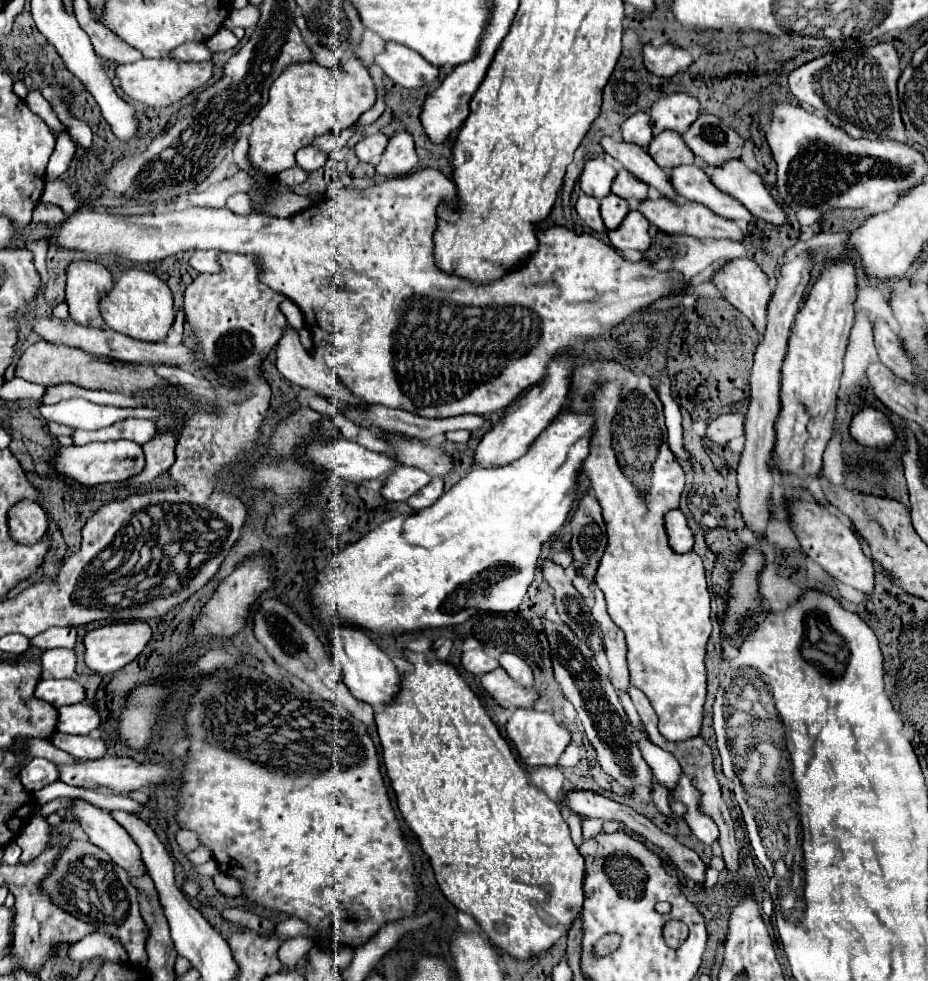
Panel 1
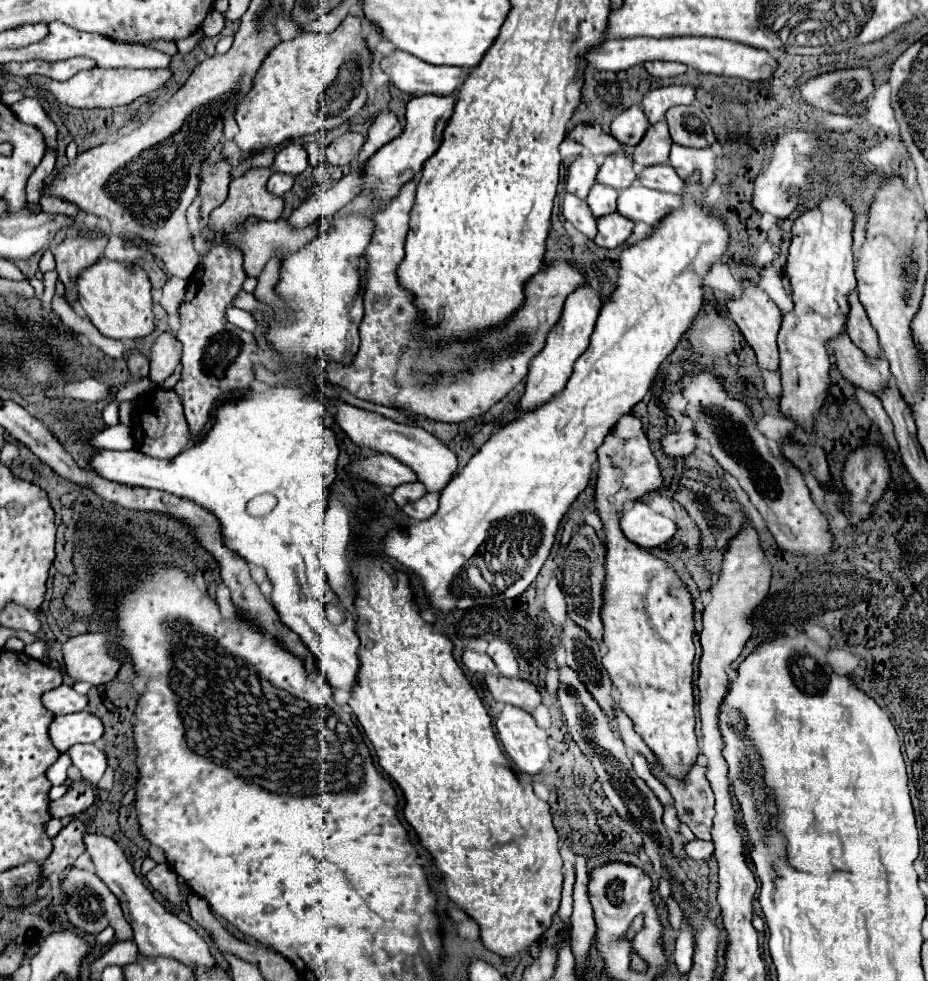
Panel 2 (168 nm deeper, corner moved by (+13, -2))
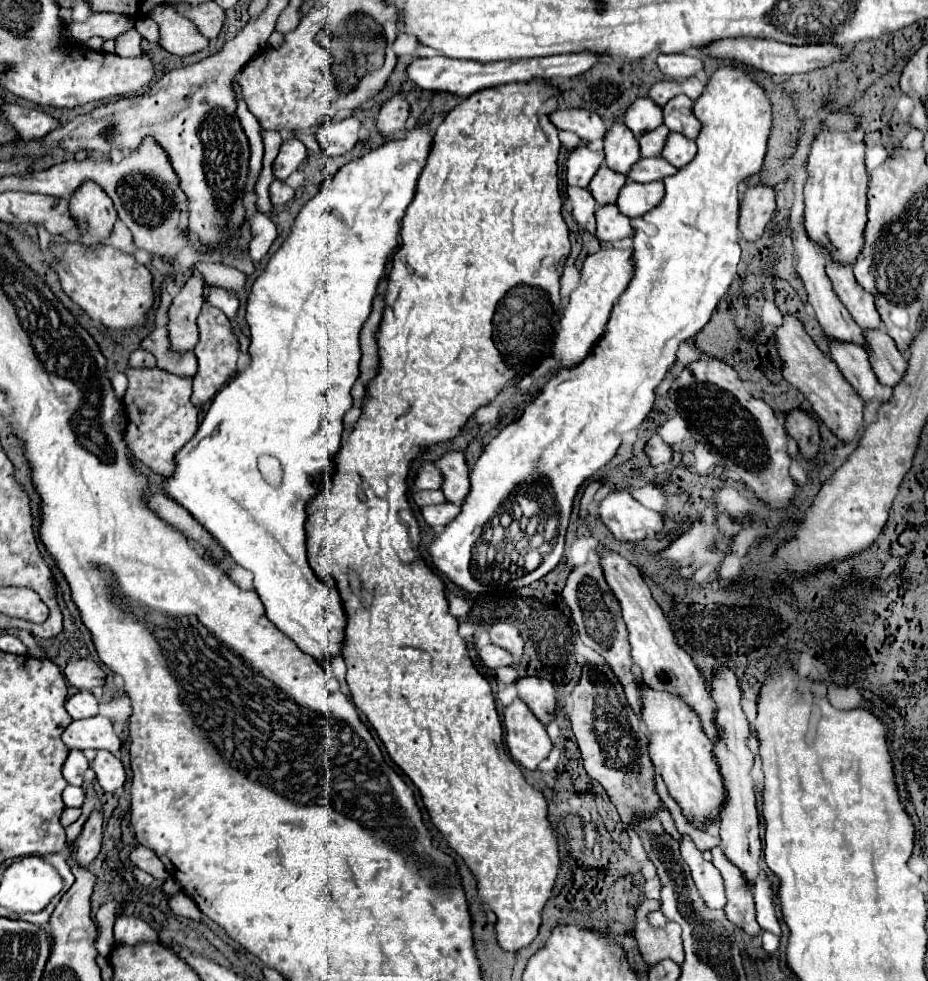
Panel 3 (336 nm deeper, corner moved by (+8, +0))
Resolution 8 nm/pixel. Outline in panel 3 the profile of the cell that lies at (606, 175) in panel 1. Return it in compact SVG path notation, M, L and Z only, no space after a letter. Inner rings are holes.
M584 143L578 145L566 163L566 181L568 185L574 187L588 187L590 179L594 177L594 173L598 171L598 167L604 161L604 153L602 151L590 151Z

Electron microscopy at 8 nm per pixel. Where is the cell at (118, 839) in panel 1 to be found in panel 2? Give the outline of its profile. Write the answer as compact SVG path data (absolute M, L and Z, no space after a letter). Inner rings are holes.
M87 831L85 837L85 849L91 855L91 861L95 865L95 873L105 881L105 885L113 891L113 895L119 899L119 905L123 909L125 919L135 931L135 943L139 947L139 953L145 957L175 957L185 965L213 965L215 959L209 953L207 943L179 917L169 913L155 897L153 893L143 885L141 877L133 871L133 865L127 861L123 849L107 835L103 833L91 833Z

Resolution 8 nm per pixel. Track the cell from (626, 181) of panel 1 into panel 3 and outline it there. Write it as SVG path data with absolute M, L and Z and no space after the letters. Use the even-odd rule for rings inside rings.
M622 121L612 123L612 127L606 131L604 155L606 155L606 165L624 175L628 175L632 165L640 159L638 141Z

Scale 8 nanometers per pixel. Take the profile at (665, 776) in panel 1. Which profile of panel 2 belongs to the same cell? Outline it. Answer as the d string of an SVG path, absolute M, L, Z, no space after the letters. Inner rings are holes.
M665 805L665 813L663 813L663 823L669 831L679 833L679 821L677 821L677 813L673 805Z

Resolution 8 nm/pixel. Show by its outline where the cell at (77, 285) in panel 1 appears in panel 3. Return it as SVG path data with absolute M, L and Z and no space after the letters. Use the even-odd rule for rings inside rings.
M82 183L82 187L78 187L78 191L74 191L74 195L70 197L70 213L82 223L84 231L78 235L78 241L82 241L84 245L104 243L104 239L110 235L110 231L114 227L114 221L118 219L112 199L96 183Z

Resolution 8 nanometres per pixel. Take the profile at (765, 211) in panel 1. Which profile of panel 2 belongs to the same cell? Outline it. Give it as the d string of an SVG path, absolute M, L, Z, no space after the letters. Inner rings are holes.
M681 145L671 147L671 163L677 175L687 181L693 173L699 171L701 175L701 187L709 189L717 179L715 179L715 159L717 155L711 149L687 149Z

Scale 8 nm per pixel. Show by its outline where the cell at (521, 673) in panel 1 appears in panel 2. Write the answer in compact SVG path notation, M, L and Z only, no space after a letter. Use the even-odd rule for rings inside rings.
M499 639L491 641L487 647L487 655L493 659L495 667L499 669L501 675L505 677L517 677L517 661L511 653L511 647Z

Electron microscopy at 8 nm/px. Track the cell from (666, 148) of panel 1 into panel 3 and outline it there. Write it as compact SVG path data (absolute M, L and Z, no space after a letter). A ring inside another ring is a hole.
M660 125L658 129L648 131L646 135L642 135L638 139L638 143L640 143L640 155L642 157L656 157L656 155L660 155L662 149L664 149L664 141L666 141L668 133L670 133L670 129L666 125Z

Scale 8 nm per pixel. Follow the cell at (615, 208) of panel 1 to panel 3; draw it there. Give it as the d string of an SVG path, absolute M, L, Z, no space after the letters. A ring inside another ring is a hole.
M602 165L596 171L594 179L590 181L590 191L600 205L608 205L608 203L616 203L618 191L624 187L624 183L626 183L626 175L618 175L610 167Z

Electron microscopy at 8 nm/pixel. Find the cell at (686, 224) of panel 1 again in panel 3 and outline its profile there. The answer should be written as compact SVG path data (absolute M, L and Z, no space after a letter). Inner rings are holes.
M626 183L618 195L618 209L628 217L642 217L650 209L654 209L664 197L664 183Z

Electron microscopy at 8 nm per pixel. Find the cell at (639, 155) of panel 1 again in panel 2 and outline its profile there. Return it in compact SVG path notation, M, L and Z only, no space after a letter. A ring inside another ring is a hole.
M575 125L567 137L581 143L593 155L613 155L623 149L623 145L611 137L611 133L603 131L601 125Z

